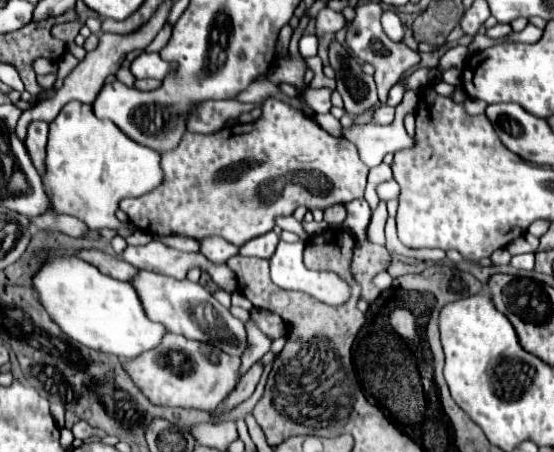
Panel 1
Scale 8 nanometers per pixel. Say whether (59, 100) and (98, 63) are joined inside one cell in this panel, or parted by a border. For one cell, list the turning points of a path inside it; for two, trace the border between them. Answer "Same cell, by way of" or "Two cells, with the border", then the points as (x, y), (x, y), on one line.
Same cell, by way of (80, 78)

